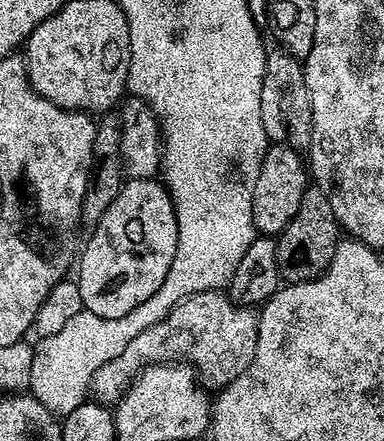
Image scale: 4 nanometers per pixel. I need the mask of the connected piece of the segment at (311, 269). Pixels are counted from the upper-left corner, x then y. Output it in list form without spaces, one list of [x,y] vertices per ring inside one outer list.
[[[309,188],[302,196],[302,204],[298,204],[298,212],[294,212],[294,220],[286,224],[286,228],[276,238],[276,251],[278,252],[278,268],[280,269],[281,279],[285,283],[308,282],[312,278],[324,273],[330,260],[336,251],[336,243],[341,241],[342,231],[336,217],[334,208],[330,208],[330,200],[318,189]]]

